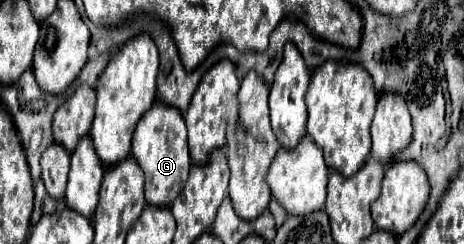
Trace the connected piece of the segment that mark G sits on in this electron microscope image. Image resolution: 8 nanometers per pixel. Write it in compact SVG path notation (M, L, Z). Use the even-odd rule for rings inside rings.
M156 101L140 119L136 127L136 135L132 137L132 157L140 163L144 175L146 175L146 203L158 205L158 207L170 207L172 199L180 193L180 187L184 187L184 179L188 179L190 169L190 155L188 155L188 143L186 143L186 125L182 119L182 113L166 105L162 101ZM176 133L176 141L170 145L168 135Z

